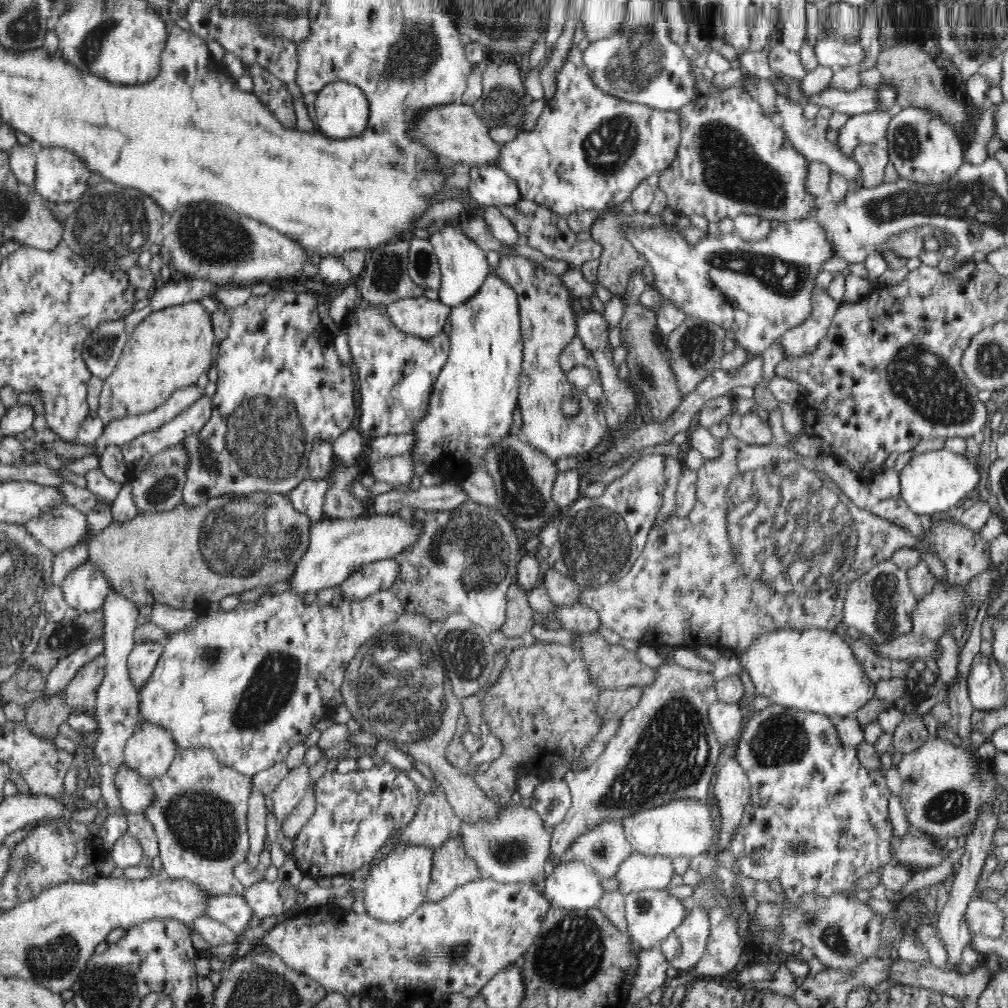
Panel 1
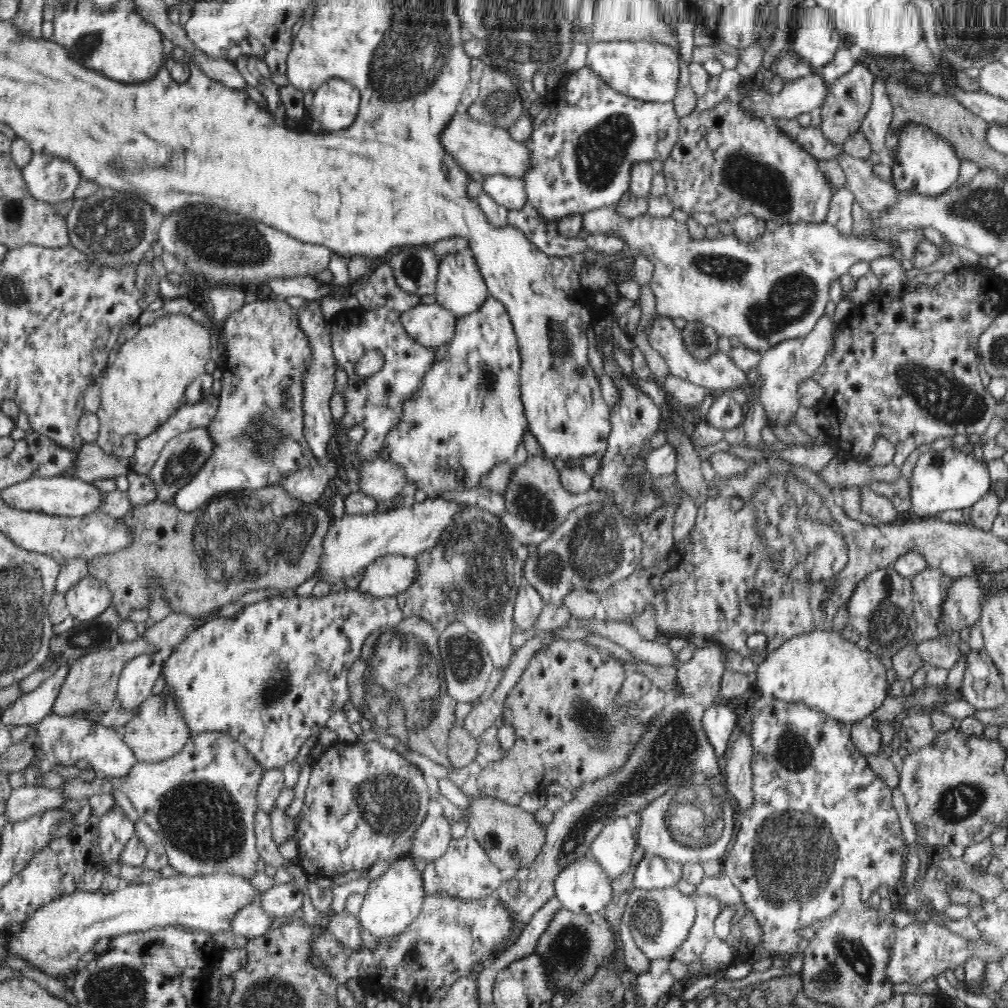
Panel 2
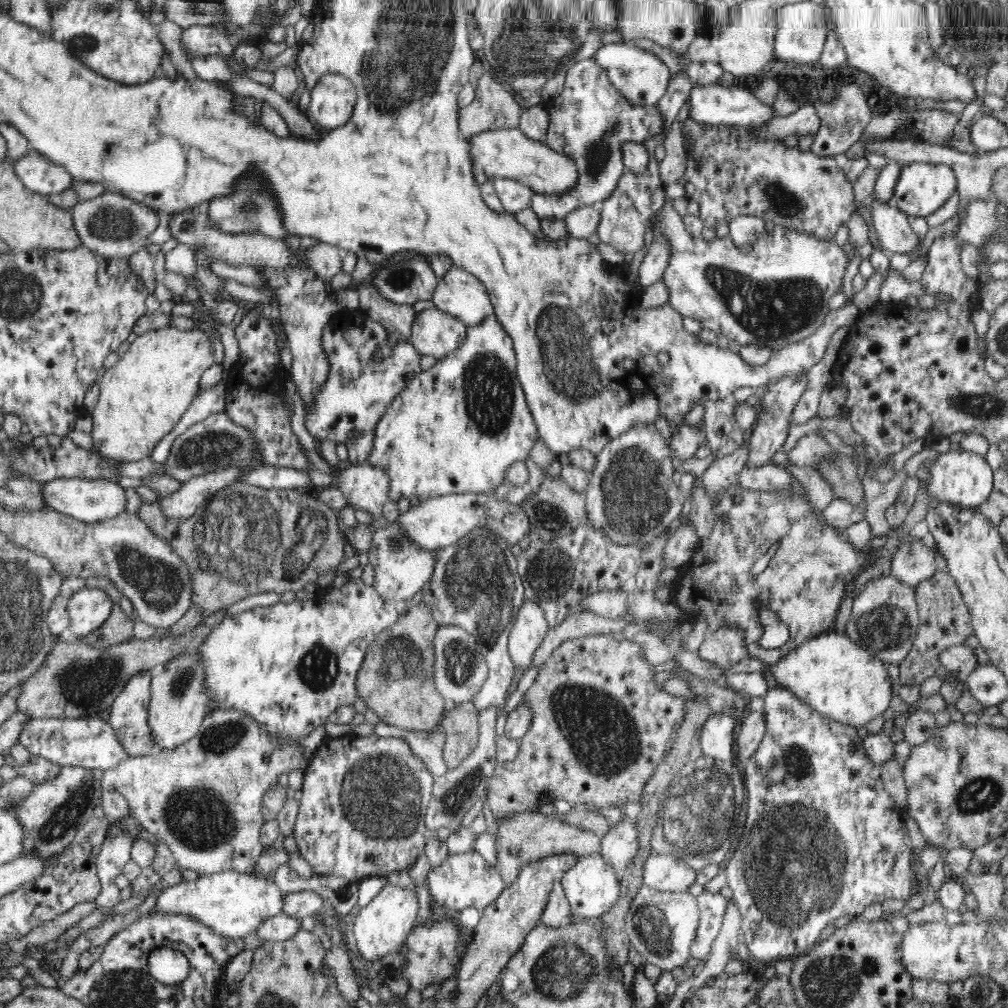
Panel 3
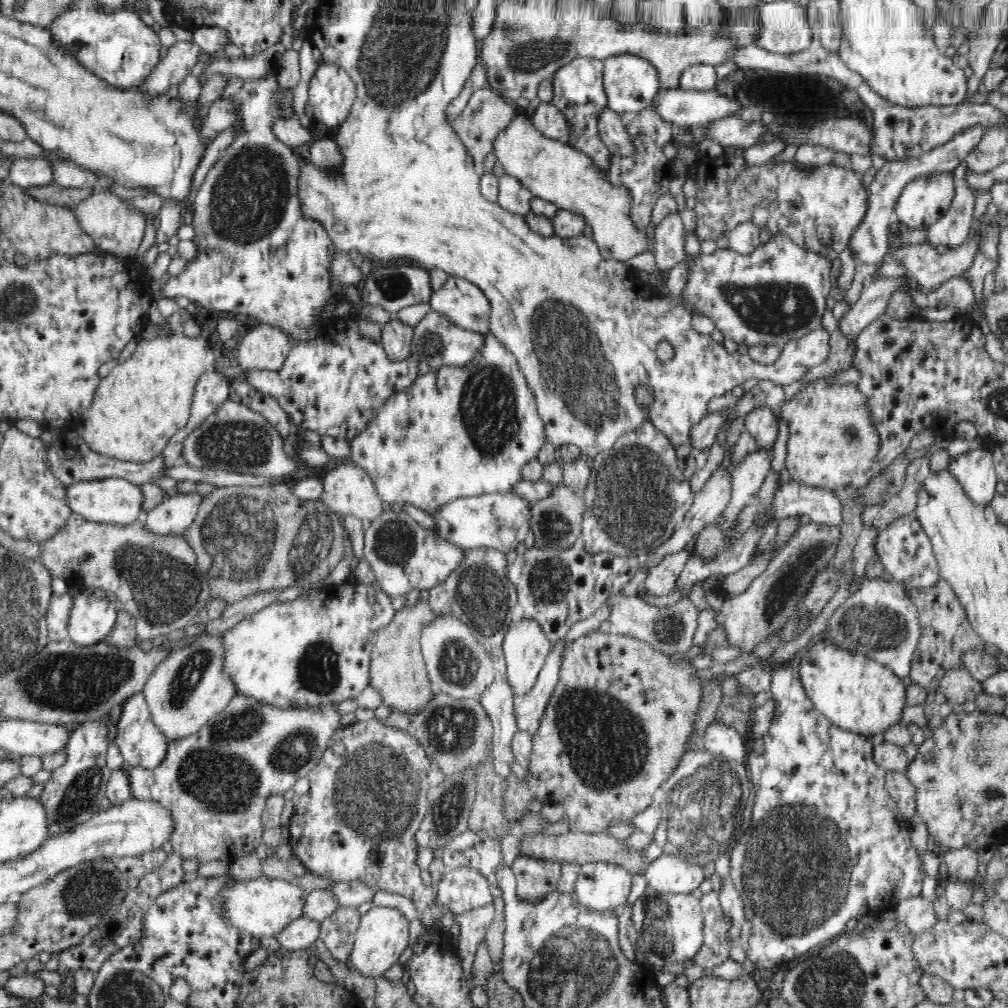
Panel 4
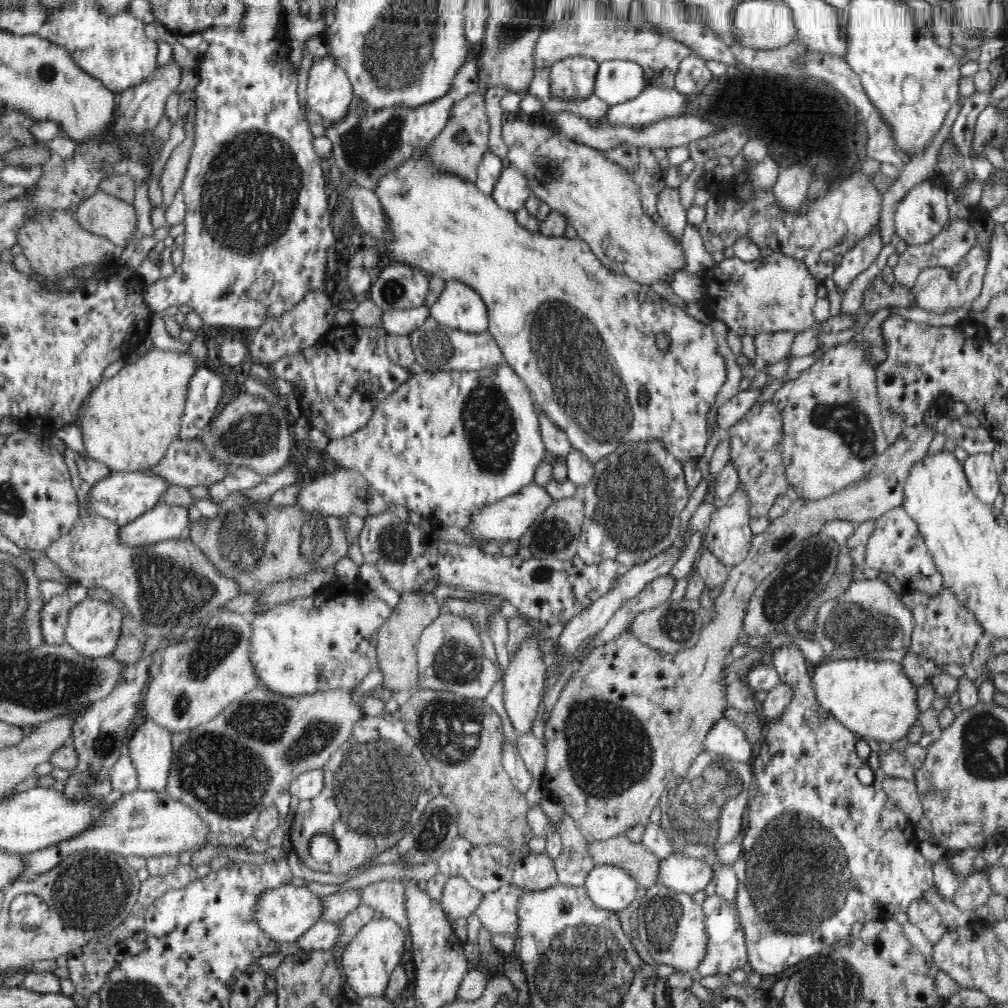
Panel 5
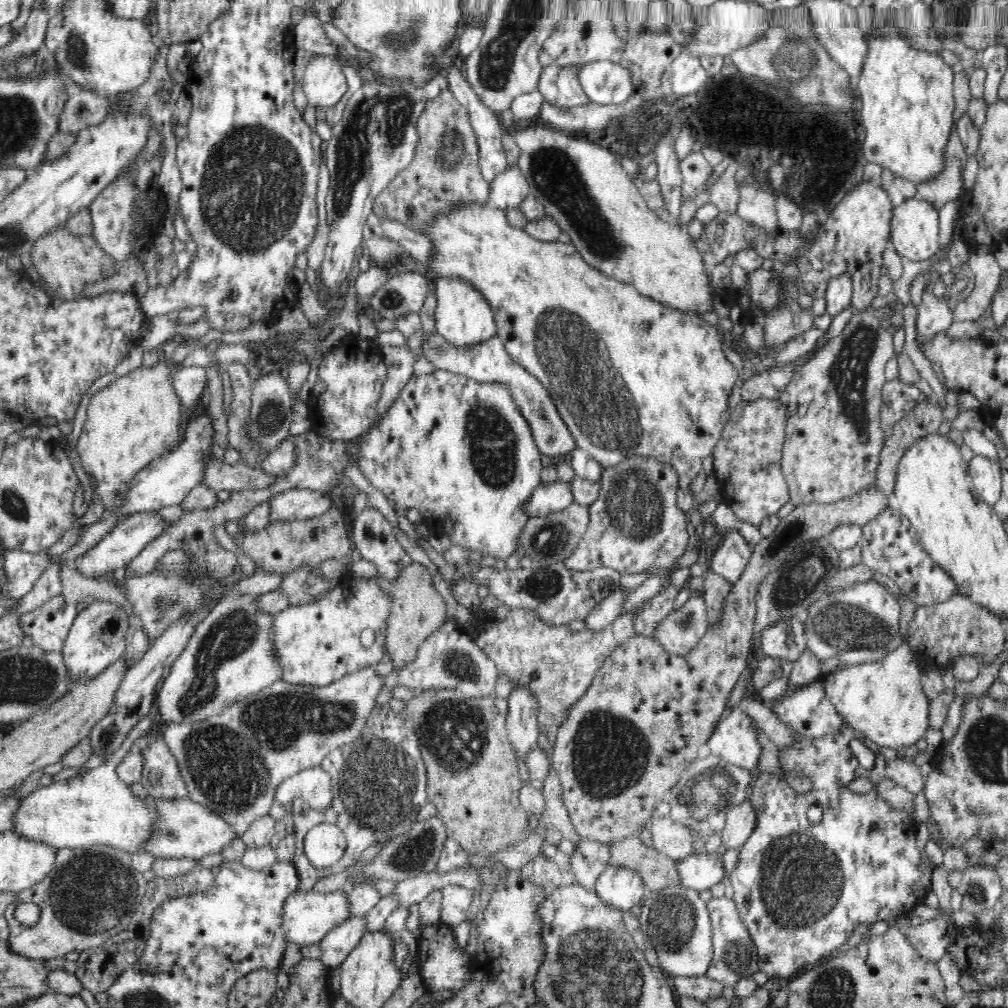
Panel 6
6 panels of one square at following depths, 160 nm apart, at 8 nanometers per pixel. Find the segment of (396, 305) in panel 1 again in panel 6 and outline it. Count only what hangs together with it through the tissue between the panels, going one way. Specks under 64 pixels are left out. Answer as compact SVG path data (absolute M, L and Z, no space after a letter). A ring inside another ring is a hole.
M437 331L431 334L424 333L422 337L422 344L420 345L423 352L422 356L432 362L436 369L464 376L476 381L476 383L500 383L506 385L510 389L510 395L518 404L518 410L526 418L526 423L530 427L530 431L532 431L534 443L536 443L536 447L539 448L541 454L551 457L562 456L562 454L568 454L577 448L575 439L572 437L560 413L558 413L551 396L548 396L546 388L542 386L542 382L512 360L509 352L504 348L504 341L500 339L498 334L490 338L490 340L478 342L478 344L466 346L466 348L452 346Z

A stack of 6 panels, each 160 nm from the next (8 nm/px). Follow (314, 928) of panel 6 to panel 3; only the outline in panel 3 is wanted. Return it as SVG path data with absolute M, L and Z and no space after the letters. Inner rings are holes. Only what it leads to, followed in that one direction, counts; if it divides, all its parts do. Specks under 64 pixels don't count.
M223 871L212 875L200 876L196 881L182 881L175 886L170 886L160 893L154 909L145 916L150 914L184 914L190 916L202 925L208 926L214 933L223 937L237 938L247 934L256 933L257 929L271 917L283 914L284 895L280 892L278 886L272 880L263 876L251 874L240 874L235 871Z

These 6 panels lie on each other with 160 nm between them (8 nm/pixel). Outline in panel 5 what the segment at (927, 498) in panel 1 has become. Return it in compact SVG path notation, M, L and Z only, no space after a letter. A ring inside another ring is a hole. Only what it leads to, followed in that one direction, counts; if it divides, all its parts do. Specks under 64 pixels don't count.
M988 453L970 454L963 462L964 473L973 494L984 503L993 504L999 492L998 472L992 455Z

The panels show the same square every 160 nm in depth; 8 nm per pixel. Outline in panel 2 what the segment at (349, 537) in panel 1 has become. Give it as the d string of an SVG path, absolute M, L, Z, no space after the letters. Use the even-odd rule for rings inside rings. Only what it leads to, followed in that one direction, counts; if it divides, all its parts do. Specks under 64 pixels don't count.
M437 497L434 499L427 498L424 502L415 502L412 508L401 506L397 509L390 509L384 514L357 513L356 515L346 514L341 518L333 517L332 524L330 524L330 528L324 536L324 544L322 544L322 558L320 558L320 566L318 566L318 572L321 574L320 581L334 584L339 580L352 579L357 572L366 569L372 561L379 559L381 556L396 554L416 557L421 552L432 550L438 544L442 532L452 525L454 518L460 515L461 511L466 512L470 507L472 506L461 506L461 504L457 504L452 500L441 500Z

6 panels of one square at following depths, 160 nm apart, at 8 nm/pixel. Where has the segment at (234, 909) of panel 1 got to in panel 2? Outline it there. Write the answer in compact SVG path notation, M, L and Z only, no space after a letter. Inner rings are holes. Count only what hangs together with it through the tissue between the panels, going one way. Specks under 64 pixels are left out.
M253 903L241 909L233 921L233 933L245 936L247 939L258 938L262 934L268 933L273 922L260 903Z

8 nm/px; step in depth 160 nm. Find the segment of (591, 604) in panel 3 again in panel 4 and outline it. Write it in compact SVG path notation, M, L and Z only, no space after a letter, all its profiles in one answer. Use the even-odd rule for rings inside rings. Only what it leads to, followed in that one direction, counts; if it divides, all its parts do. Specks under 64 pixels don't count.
M622 591L612 594L604 604L611 606L609 616L610 622L618 628L622 634L647 639L654 650L666 652L667 654L685 653L693 648L692 640L698 628L698 607L696 607L688 596L677 601L669 607L656 607L645 603L638 597L623 595Z

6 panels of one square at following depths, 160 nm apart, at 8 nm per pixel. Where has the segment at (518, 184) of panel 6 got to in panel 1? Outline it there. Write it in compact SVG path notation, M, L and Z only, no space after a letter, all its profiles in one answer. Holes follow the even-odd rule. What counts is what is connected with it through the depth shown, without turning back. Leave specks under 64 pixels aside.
M472 167L469 176L469 194L478 205L512 206L521 199L516 181L499 167Z

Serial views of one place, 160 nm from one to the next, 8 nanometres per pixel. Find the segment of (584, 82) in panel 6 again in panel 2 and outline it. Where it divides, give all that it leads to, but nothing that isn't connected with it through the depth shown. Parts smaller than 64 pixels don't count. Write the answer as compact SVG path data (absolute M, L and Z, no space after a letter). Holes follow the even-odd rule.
M593 40L589 44L586 66L610 88L630 98L651 103L667 103L676 96L680 76L678 51L669 44L638 41Z

